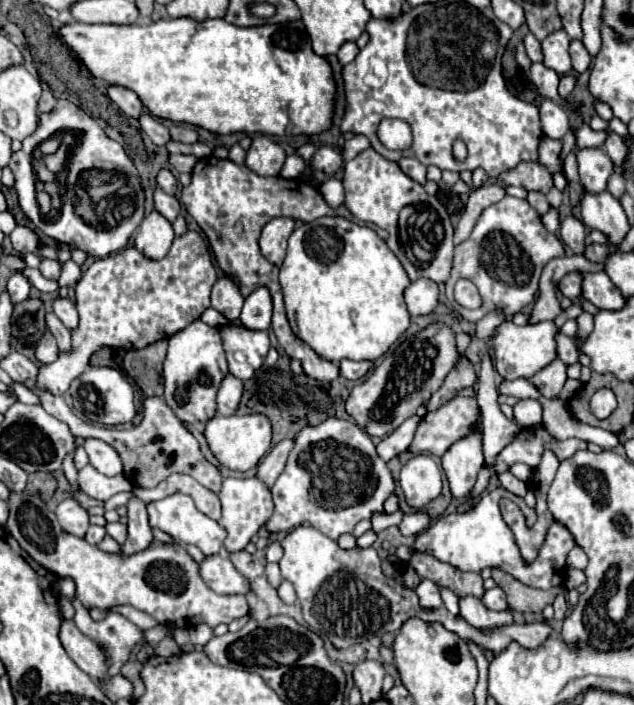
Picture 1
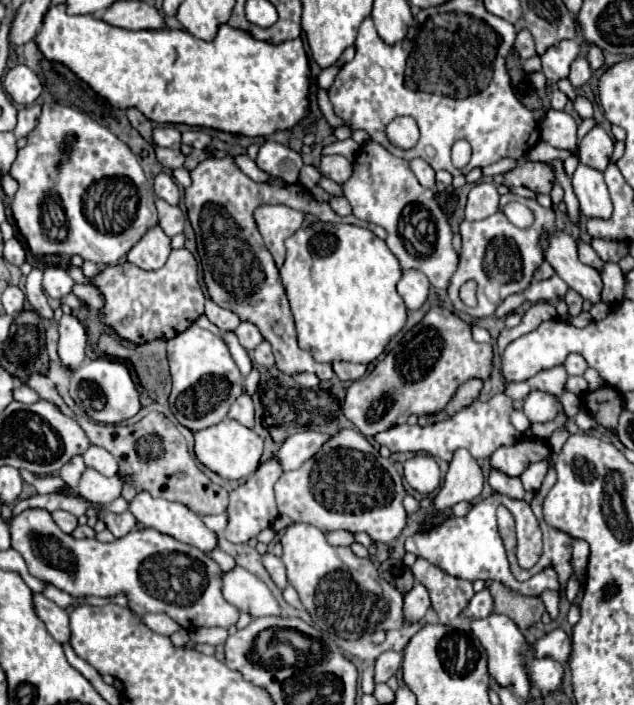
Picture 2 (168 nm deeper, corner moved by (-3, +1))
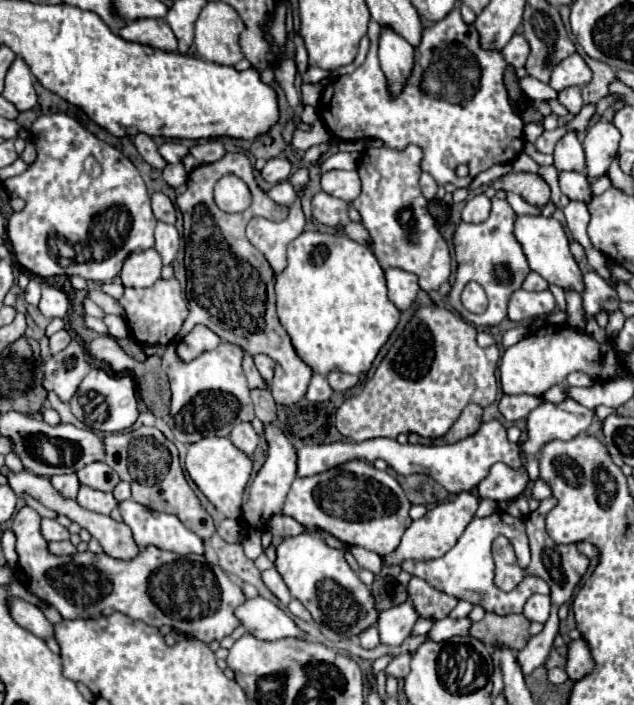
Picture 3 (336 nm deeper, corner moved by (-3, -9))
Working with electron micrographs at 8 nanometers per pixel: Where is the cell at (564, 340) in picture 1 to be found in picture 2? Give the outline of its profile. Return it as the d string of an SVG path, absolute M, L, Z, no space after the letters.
M570 354L570 356L566 358L566 362L564 362L564 368L566 368L566 372L572 374L572 376L582 376L588 366L586 366L586 360L584 360L580 354Z

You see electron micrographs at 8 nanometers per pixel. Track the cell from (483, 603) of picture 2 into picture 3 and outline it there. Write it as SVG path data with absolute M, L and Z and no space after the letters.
M468 616L462 618L462 620L444 618L440 622L434 622L432 630L428 632L428 638L434 640L434 642L444 642L444 640L450 640L452 636L468 636L472 624L474 622Z

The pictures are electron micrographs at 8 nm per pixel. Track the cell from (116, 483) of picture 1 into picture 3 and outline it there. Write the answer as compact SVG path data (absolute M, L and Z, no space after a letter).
M80 486L80 492L78 492L76 500L86 510L92 510L92 512L98 512L98 514L110 514L118 506L112 492L94 490L90 486Z

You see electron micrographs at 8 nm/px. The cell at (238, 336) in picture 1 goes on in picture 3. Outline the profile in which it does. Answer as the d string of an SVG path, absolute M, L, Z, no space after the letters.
M258 354L258 356L254 356L254 364L256 364L258 372L262 374L262 378L264 378L266 382L270 382L272 376L274 376L274 362L270 360L270 356Z

